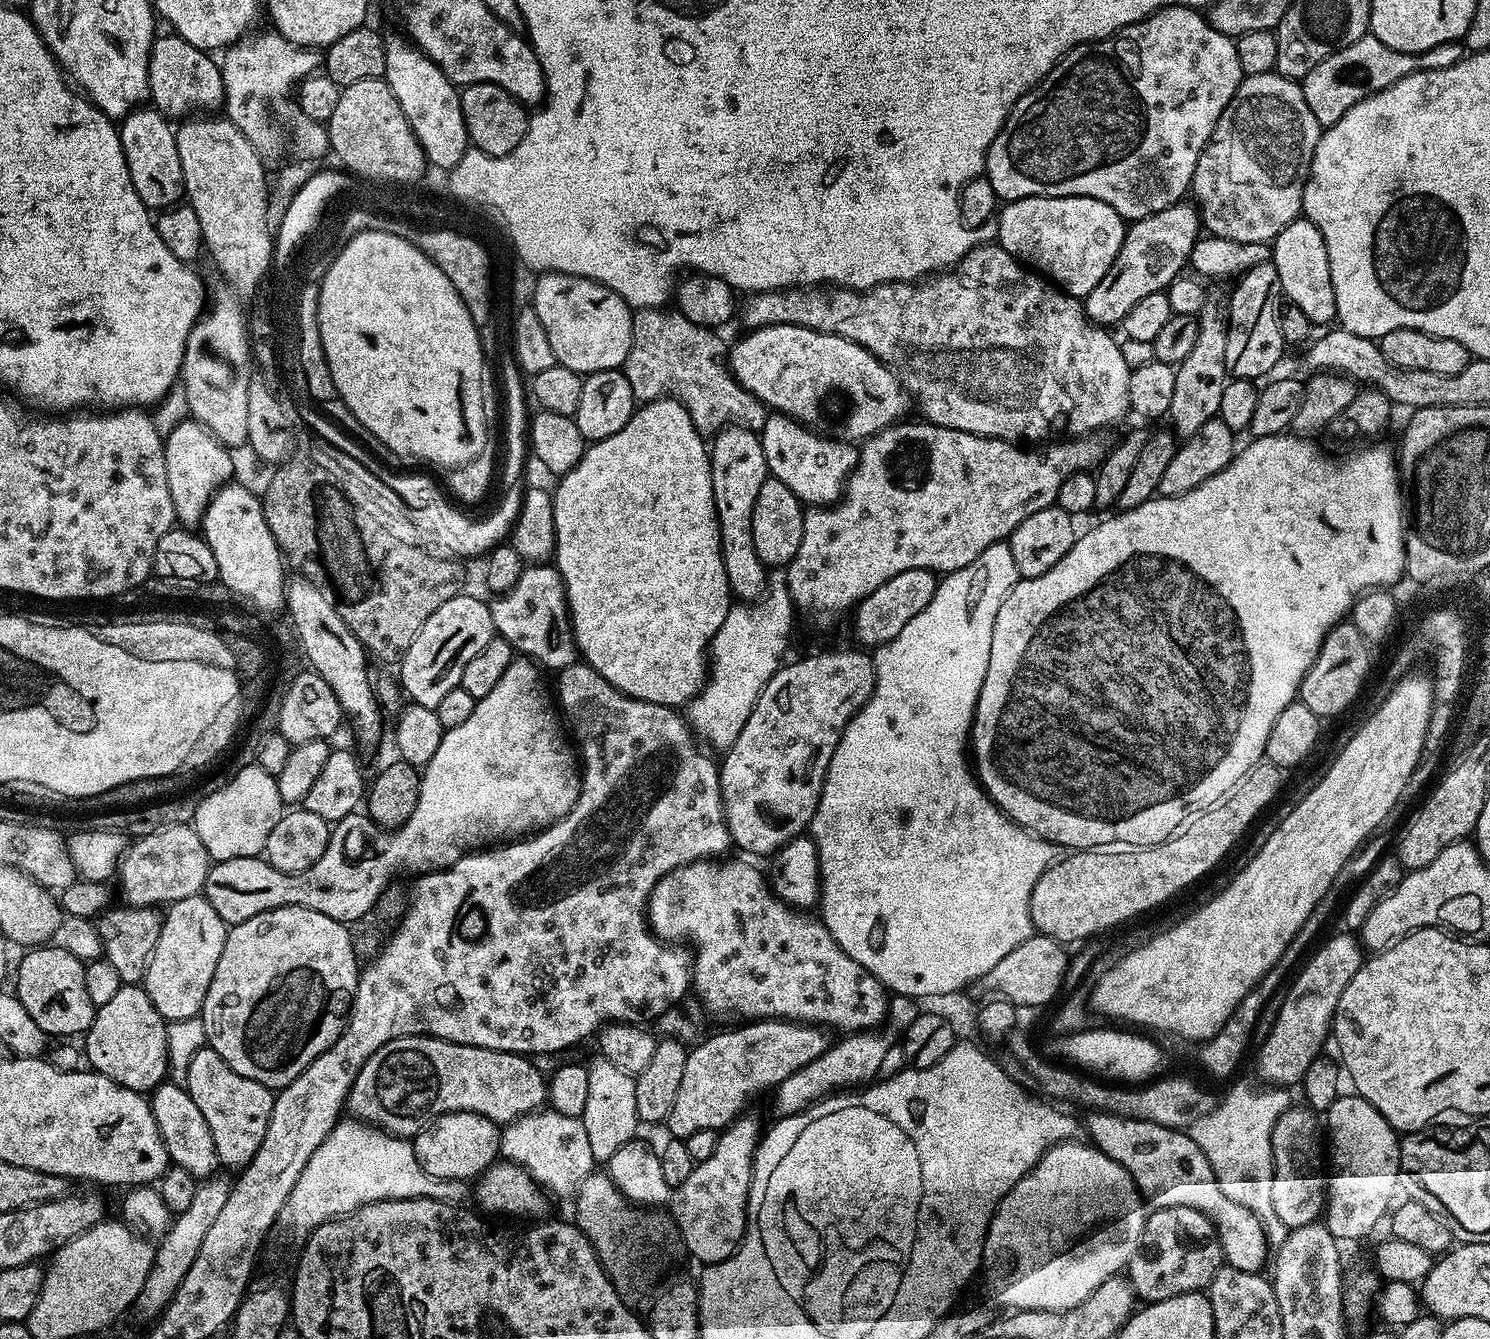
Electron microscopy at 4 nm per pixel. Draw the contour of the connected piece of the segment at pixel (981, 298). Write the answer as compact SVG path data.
M981 242L970 249L961 258L954 270L937 272L923 280L902 284L877 284L867 290L842 288L839 286L808 286L803 290L781 290L779 292L758 292L743 301L738 312L738 320L745 324L745 329L765 328L771 324L800 324L804 328L817 328L819 332L833 332L847 340L853 340L873 352L879 360L902 373L902 383L909 393L916 395L920 408L924 411L923 419L939 428L953 428L979 436L993 436L996 440L1013 442L1056 442L1061 438L1075 438L1099 433L1100 428L1116 424L1130 412L1130 363L1124 357L1122 349L1116 345L1107 327L1093 324L1084 311L1083 303L1077 297L1068 295L1055 283L1049 282L1041 273L1029 270L1020 261L1000 247L999 243Z

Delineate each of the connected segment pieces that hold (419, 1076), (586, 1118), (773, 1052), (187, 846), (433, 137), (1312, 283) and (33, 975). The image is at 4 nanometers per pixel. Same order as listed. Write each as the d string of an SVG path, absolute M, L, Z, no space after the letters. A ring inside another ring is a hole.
M399 1036L386 1042L386 1046L378 1046L378 1050L366 1058L348 1092L346 1108L355 1119L382 1132L415 1138L425 1124L447 1112L482 1114L497 1126L503 1126L519 1116L543 1109L547 1100L546 1076L535 1069L527 1055L455 1044L433 1036Z
M598 1056L595 1059L587 1065L588 1095L581 1120L589 1137L594 1160L604 1164L614 1156L618 1147L637 1135L636 1130L639 1130L640 1123L635 1105L635 1079L618 1070L604 1057Z
M753 1020L729 1028L732 1028L729 1032L716 1032L712 1037L709 1035L701 1039L689 1051L682 1083L678 1086L678 1095L674 1097L674 1106L670 1106L666 1121L666 1127L672 1131L669 1133L673 1137L687 1138L690 1134L698 1134L698 1130L719 1133L747 1109L744 1107L759 1092L764 1092L767 1088L767 1092L775 1089L790 1074L809 1065L830 1047L829 1033L823 1027L794 1020Z
M191 823L155 828L144 836L135 837L120 858L118 881L124 891L123 903L133 908L167 906L182 898L201 895L209 867L207 848Z
M389 35L384 41L386 66L383 79L387 80L390 90L394 90L394 98L398 98L402 114L406 114L422 146L425 161L431 167L433 164L436 168L451 170L470 147L460 92L426 53L421 52L411 40L400 36Z
M1298 218L1277 234L1270 244L1270 263L1278 270L1281 293L1286 297L1287 303L1298 306L1306 318L1310 318L1313 326L1331 325L1336 320L1336 299L1334 286L1330 278L1330 262L1326 242L1307 218Z
M47 944L47 945L36 946L25 952L28 952L28 953L26 953L23 956L22 960L19 962L17 970L16 970L16 967L14 970L14 976L16 972L16 988L14 987L14 994L19 998L19 1001L22 1002L22 1006L24 1006L26 1009L26 1012L30 1014L30 1018L33 1018L38 1028L42 1029L44 1034L49 1037L62 1035L62 1038L74 1038L70 1036L78 1035L77 1037L79 1037L80 1035L87 1033L87 1030L93 1024L93 1020L96 1017L97 1007L95 1006L94 1002L91 1000L88 994L88 990L86 988L86 984L85 984L86 966L85 966L85 963L83 962L83 959L78 958L76 955L72 954L72 952L70 952L61 944Z

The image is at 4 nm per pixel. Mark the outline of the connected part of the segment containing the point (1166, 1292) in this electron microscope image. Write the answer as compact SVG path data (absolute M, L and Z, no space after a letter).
M1170 1206L1148 1212L1144 1237L1126 1275L1141 1301L1157 1304L1178 1294L1204 1292L1224 1263L1224 1248L1212 1219L1190 1206Z

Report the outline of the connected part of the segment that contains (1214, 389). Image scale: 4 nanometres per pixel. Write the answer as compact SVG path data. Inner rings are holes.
M1208 298L1202 306L1198 323L1200 333L1190 352L1176 368L1174 398L1170 402L1168 416L1177 437L1187 438L1198 434L1206 422L1219 417L1222 406L1222 390L1230 377L1226 370L1226 338L1228 337L1228 314L1223 299Z

